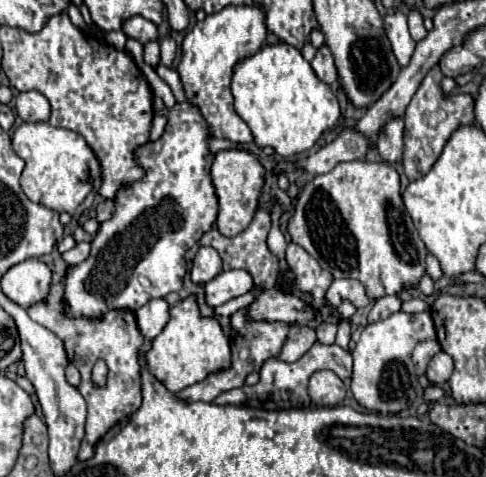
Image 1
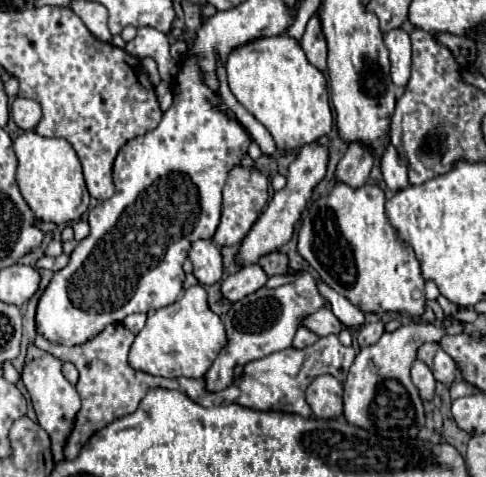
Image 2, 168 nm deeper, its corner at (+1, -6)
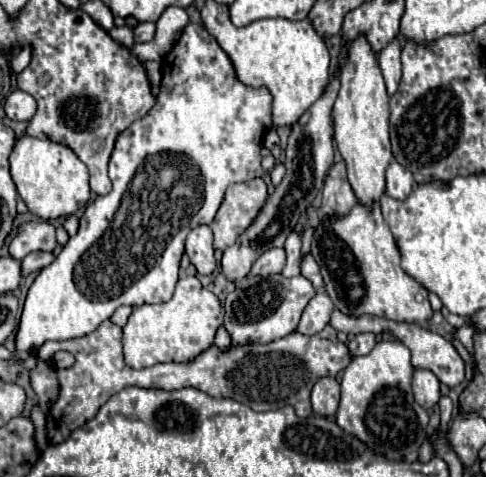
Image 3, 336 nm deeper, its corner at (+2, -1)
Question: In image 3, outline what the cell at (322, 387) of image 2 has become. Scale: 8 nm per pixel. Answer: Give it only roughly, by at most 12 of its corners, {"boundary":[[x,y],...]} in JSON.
{"boundary":[[322,377],[312,387],[316,415],[332,417],[340,401],[340,383]]}

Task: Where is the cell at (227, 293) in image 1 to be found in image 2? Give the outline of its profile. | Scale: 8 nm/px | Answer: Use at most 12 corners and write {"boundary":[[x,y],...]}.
{"boundary":[[259,264],[241,268],[221,282],[221,294],[237,302],[267,282]]}

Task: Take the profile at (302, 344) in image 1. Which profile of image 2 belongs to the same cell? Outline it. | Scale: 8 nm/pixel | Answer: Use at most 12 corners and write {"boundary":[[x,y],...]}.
{"boundary":[[299,326],[293,346],[305,348],[319,340],[315,332]]}

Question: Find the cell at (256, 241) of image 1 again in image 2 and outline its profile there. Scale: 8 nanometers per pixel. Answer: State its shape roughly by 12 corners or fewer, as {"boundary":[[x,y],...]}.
{"boundary":[[277,252],[263,256],[263,266],[269,276],[289,270],[287,254]]}

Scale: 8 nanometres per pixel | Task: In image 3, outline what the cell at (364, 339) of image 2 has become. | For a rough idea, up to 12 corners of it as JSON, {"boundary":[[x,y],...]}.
{"boundary":[[374,333],[350,335],[352,357],[366,355],[376,345]]}

